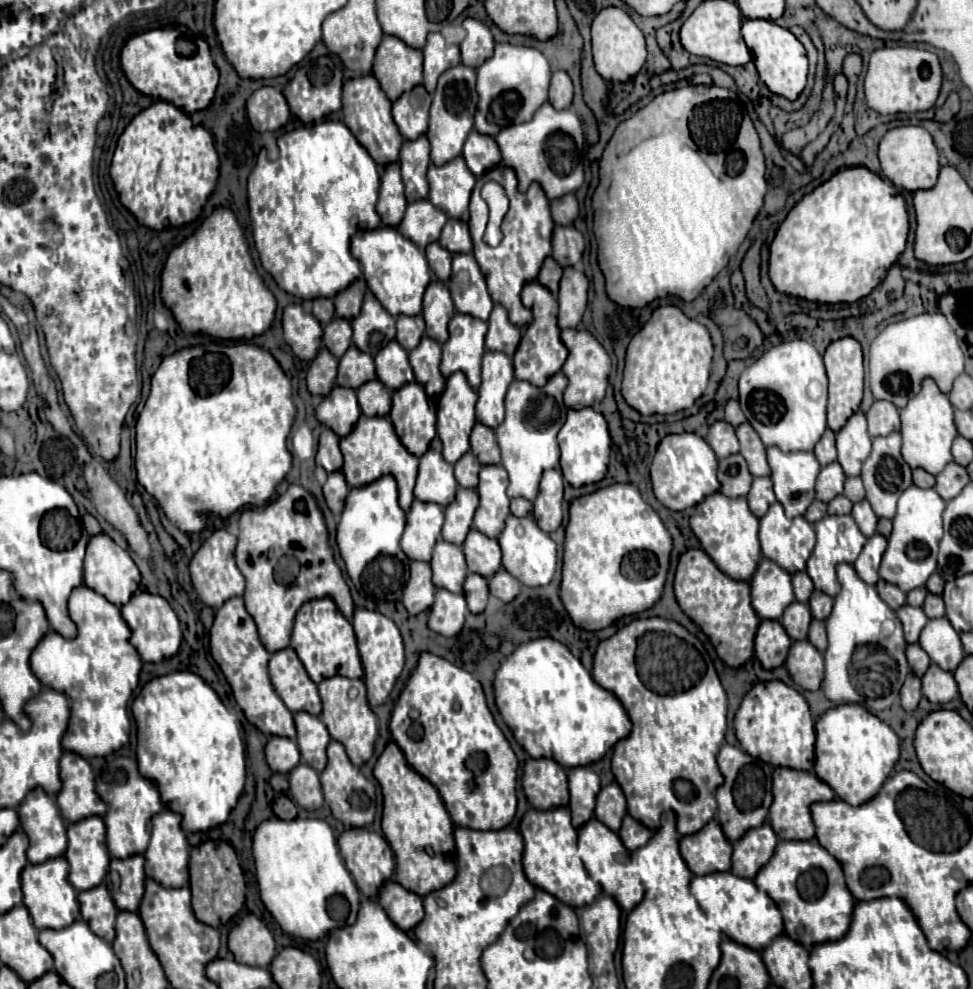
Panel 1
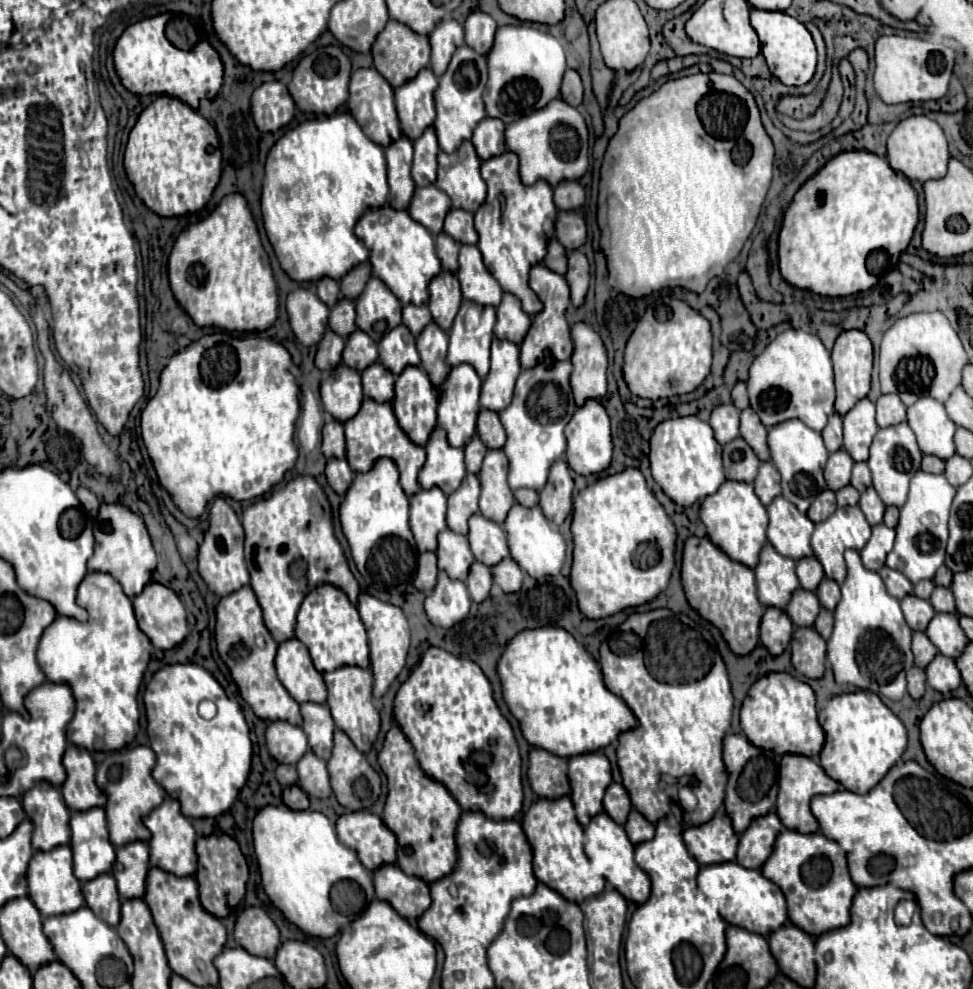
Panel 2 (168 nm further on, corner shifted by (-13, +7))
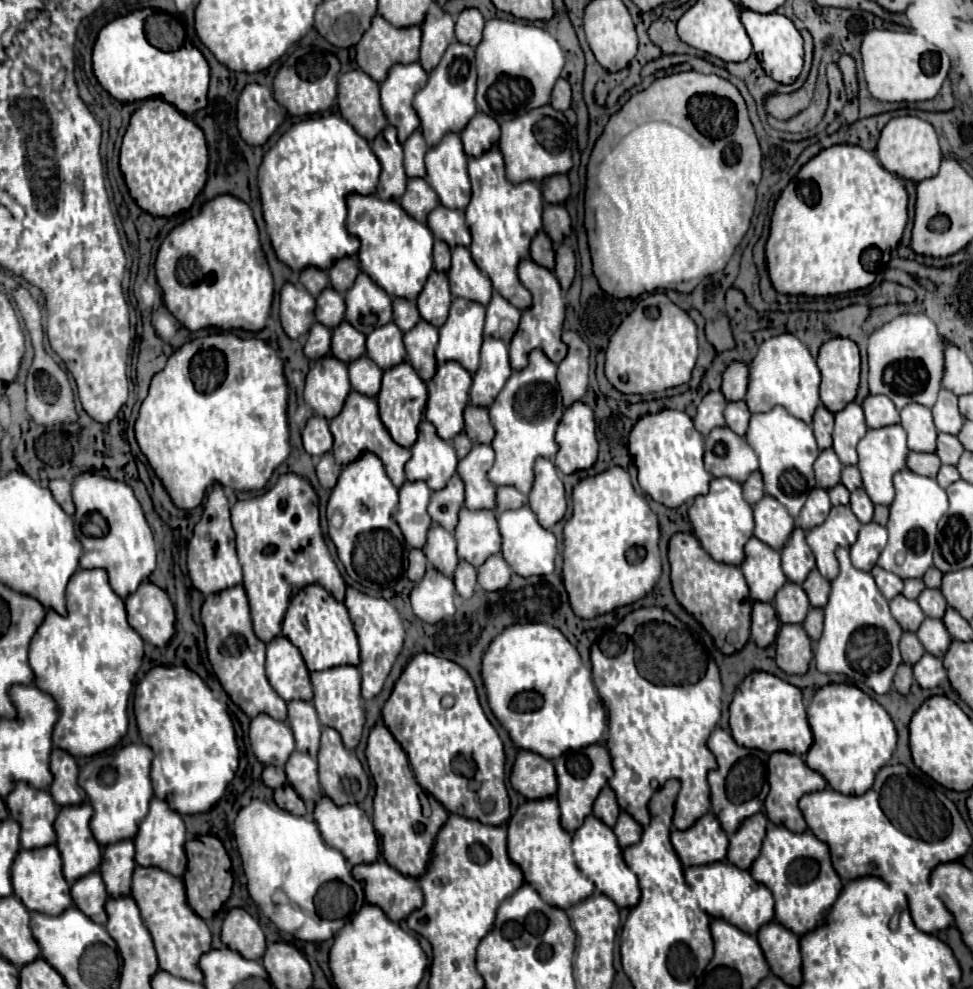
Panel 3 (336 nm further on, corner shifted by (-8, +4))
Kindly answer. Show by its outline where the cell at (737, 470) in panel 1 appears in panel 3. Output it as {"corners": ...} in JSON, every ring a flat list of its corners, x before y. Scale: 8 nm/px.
{"corners":[[714,428,706,438,706,470,716,478,732,478,746,482,750,472,758,470,758,458,748,442,730,432,730,428]]}

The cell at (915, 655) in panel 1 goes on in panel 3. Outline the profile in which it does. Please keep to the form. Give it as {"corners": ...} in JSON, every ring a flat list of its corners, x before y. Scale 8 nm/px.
{"corners":[[904,632,902,634,902,640,900,640,900,652,902,652,904,662,910,664,910,666,914,666,924,656,926,650,922,648,922,644,920,644,920,640,918,640,916,634]]}

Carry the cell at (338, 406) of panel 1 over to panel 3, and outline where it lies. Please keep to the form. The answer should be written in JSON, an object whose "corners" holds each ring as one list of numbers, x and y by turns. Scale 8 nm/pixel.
{"corners":[[334,356,318,360,306,376,304,400,318,416,328,420,342,412,350,392,352,384,348,378,348,366]]}

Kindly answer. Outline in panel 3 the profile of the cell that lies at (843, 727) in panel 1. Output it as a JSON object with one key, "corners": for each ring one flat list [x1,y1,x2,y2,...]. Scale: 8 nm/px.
{"corners":[[830,684,830,686,820,688,814,694,812,704,808,708,808,724,814,734,814,744,806,754,806,764,810,768,814,768,816,772,820,772,832,790,842,792,842,794,860,796,860,794,868,792,874,784,876,772,884,764,888,764,888,760,892,758,892,754,896,750,898,736,896,736,896,728,894,728,894,722,888,716,888,712,868,694,864,694,860,688,850,686,850,684]]}

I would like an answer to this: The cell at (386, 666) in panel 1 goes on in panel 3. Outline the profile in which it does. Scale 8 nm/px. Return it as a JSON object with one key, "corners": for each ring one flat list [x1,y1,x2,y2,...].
{"corners":[[354,588,346,590,346,600,344,600,348,612,350,612,350,620,354,624,354,630,358,634,358,644,360,644,360,670,362,670,362,698,370,700,374,698,382,686,384,680,388,678,392,664,396,662,402,644,404,644,404,626,402,626,402,618,396,612,396,608,386,602,384,598,372,598,366,596]]}

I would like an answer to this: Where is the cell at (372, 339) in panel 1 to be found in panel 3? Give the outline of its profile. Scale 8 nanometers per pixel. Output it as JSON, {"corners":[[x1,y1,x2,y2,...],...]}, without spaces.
{"corners":[[364,272,356,278,354,286,344,294,346,322,358,328,362,334,370,334,374,328,392,322,392,298,378,288]]}

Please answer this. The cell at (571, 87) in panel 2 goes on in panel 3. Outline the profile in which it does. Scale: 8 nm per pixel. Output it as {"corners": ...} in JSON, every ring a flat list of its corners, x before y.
{"corners":[[560,78,552,90,552,102,550,102,554,108,558,108,560,112,568,110,570,104,572,104,572,88,568,84,568,80]]}

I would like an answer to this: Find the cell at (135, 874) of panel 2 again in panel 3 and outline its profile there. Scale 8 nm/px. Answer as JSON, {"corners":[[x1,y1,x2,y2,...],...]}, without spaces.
{"corners":[[124,840,104,848,100,874,106,884,110,898,122,898,130,894,132,874,134,874,134,842]]}

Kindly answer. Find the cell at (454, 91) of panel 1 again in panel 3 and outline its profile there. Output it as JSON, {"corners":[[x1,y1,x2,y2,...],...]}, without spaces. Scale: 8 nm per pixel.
{"corners":[[452,42,448,46,444,58,436,66,436,70,430,72,428,84,414,98,414,108,416,108,416,112,420,116,420,122,422,122,420,128,422,128,422,134,426,138,426,144,430,148,438,146,446,132,460,134,462,128,466,128,466,124,476,114,474,96,476,96,474,48,470,48,466,44,460,44,460,42]]}

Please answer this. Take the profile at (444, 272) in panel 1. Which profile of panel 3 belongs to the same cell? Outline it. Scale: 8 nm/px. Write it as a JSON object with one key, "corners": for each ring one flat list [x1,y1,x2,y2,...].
{"corners":[[434,240,434,268,438,272,450,270,450,248,442,240]]}

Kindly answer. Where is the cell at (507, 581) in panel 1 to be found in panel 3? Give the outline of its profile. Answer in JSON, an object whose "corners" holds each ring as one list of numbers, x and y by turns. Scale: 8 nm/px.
{"corners":[[500,554,490,556,480,568,478,568,478,584,486,590,502,590,510,582,510,566]]}

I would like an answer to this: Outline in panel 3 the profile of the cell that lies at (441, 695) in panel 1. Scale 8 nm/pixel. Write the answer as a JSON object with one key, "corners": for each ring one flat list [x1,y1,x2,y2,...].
{"corners":[[428,652,416,654,398,678,390,698,382,708,382,714,388,730,404,748,418,784,428,794,432,794,448,812,492,826,502,826,510,820,510,798,504,784,504,744,486,718,476,694,476,686,462,666]]}

